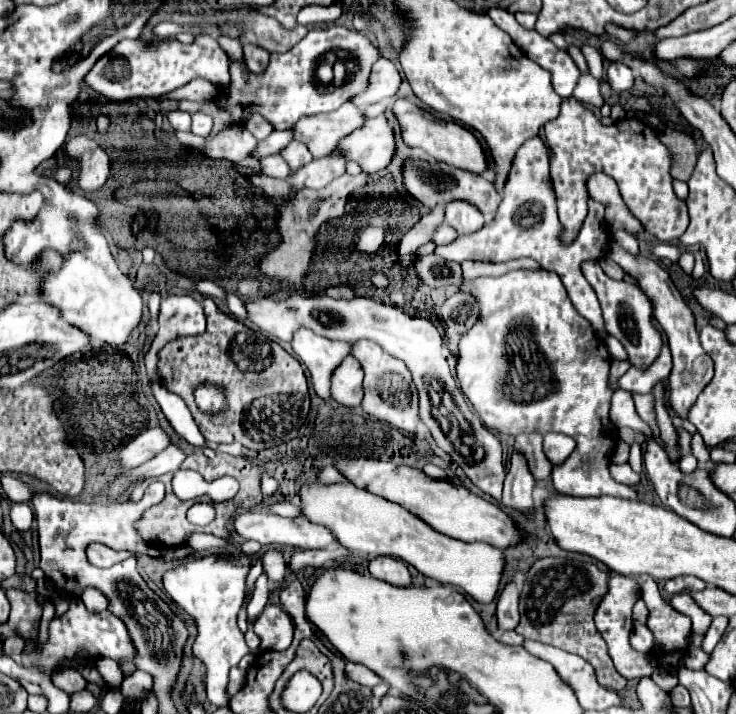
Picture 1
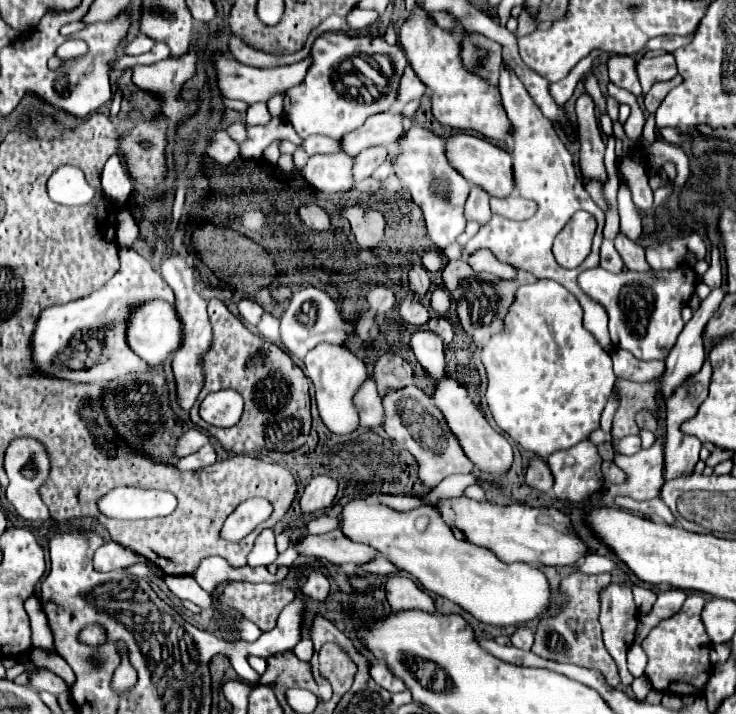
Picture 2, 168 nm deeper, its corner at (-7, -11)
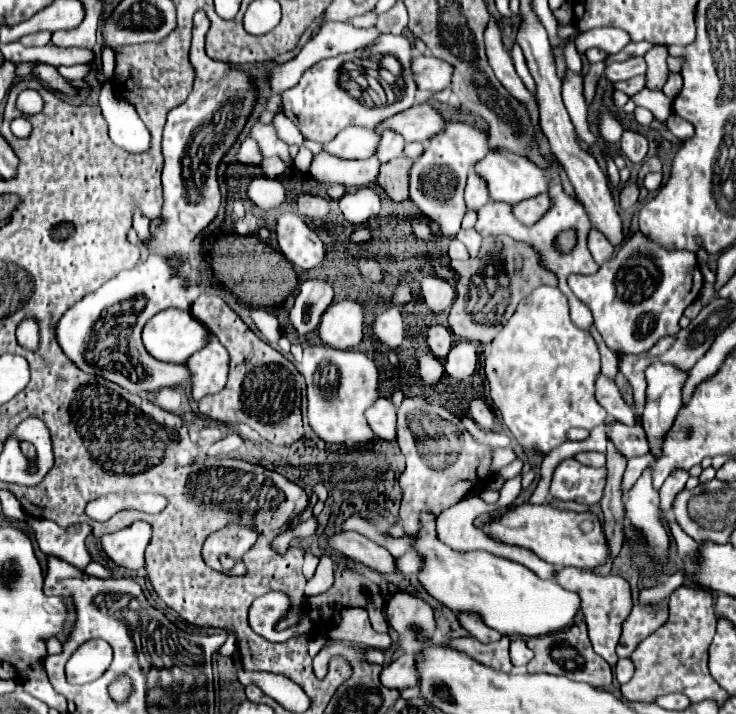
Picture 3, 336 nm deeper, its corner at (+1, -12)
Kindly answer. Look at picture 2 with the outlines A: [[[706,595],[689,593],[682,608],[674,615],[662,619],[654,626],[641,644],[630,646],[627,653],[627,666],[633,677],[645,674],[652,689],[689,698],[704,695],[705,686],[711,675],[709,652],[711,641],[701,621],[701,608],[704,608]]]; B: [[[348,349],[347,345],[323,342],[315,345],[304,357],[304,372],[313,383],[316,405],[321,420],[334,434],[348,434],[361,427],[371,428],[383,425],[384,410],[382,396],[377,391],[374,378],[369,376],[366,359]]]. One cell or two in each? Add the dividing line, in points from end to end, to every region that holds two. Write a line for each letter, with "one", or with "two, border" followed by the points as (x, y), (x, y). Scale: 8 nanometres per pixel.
A: two, border (641, 644), (647, 656), (644, 668), (645, 673)
B: two, border (369, 376), (352, 395), (352, 404), (358, 415), (359, 424)

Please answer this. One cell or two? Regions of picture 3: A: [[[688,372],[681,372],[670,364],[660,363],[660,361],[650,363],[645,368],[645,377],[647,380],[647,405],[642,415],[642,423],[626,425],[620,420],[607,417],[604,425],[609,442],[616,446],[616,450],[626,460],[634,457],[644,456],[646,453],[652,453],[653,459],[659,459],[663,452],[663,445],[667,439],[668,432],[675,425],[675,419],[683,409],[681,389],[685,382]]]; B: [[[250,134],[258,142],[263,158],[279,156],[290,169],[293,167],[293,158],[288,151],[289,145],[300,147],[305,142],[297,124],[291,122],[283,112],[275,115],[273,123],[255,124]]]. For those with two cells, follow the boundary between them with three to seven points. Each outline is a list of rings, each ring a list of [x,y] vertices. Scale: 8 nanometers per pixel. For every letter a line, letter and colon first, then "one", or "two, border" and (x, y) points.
A: two, border (641, 424), (645, 438), (649, 452)
B: two, border (273, 122), (277, 135), (289, 144)

